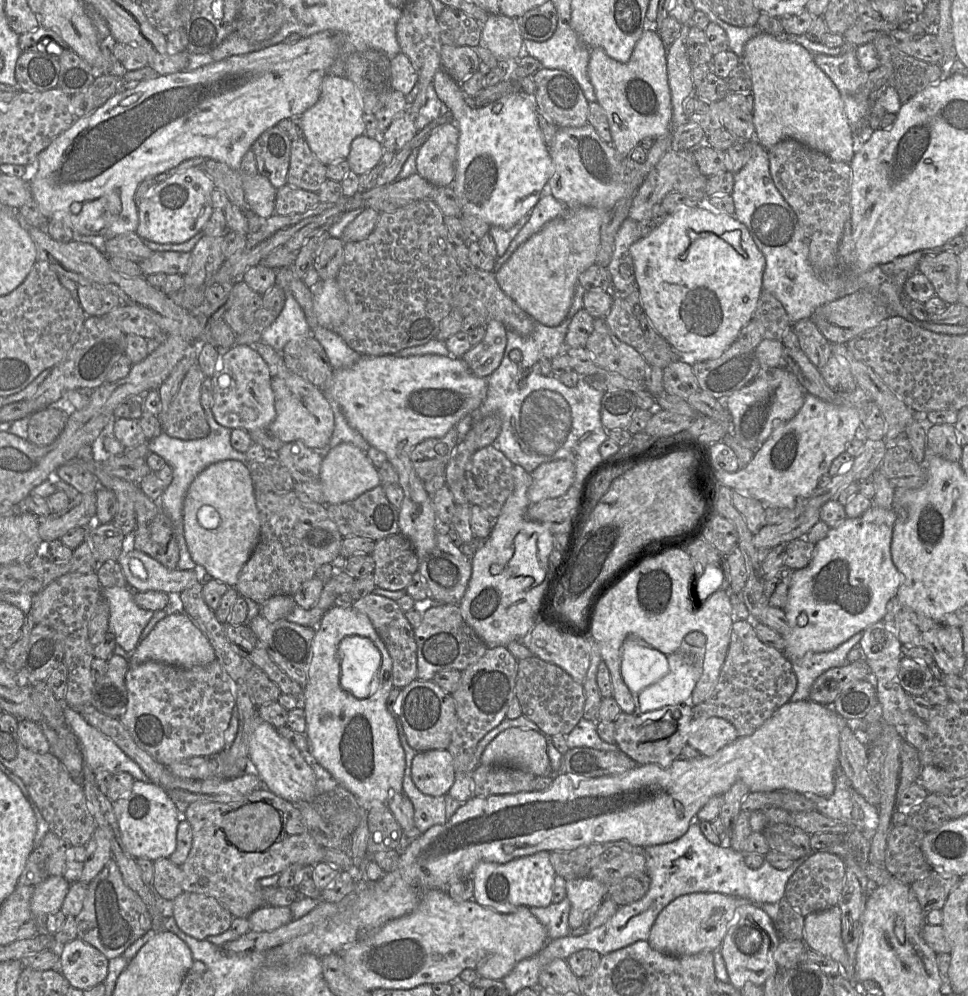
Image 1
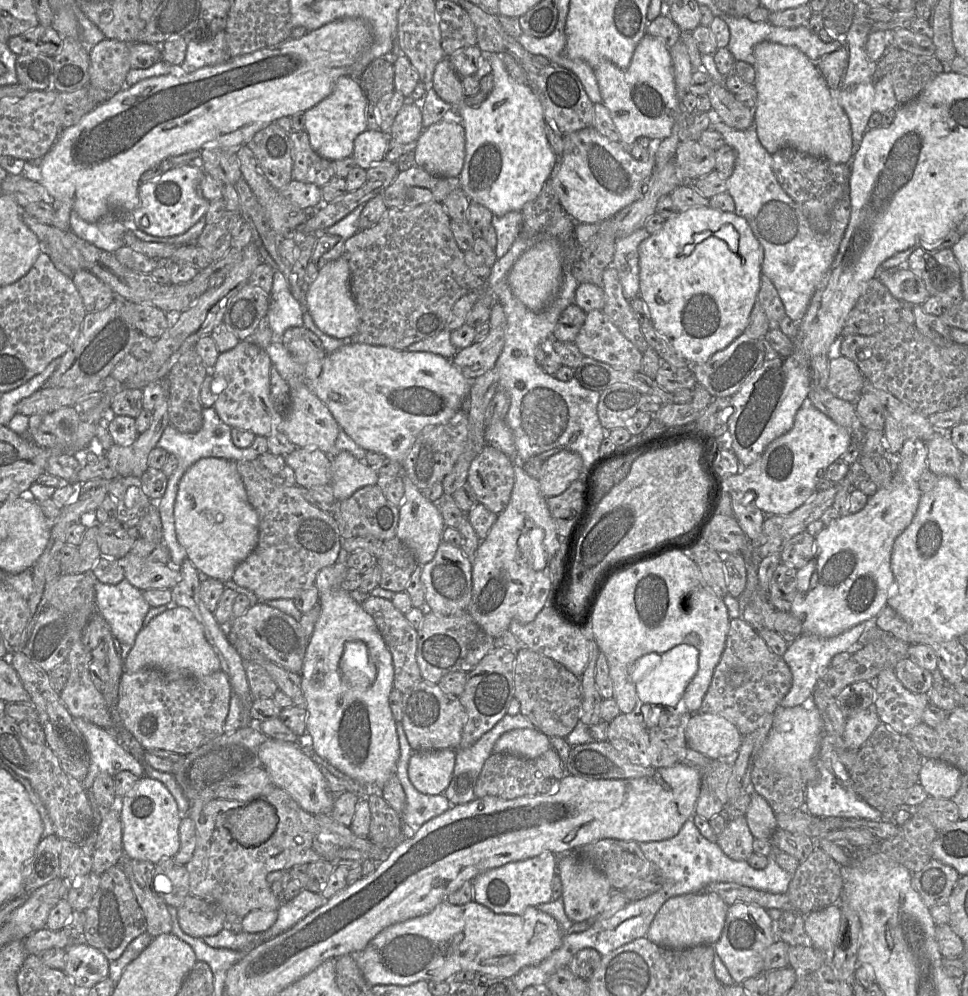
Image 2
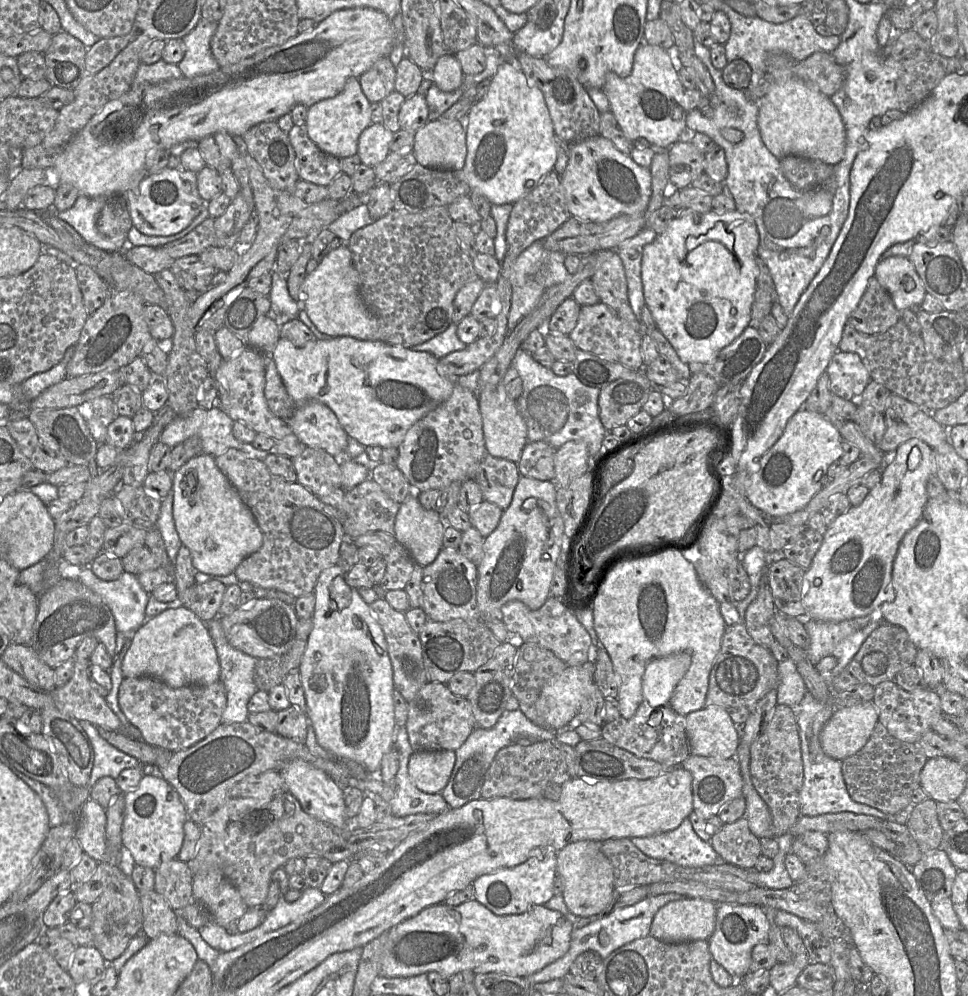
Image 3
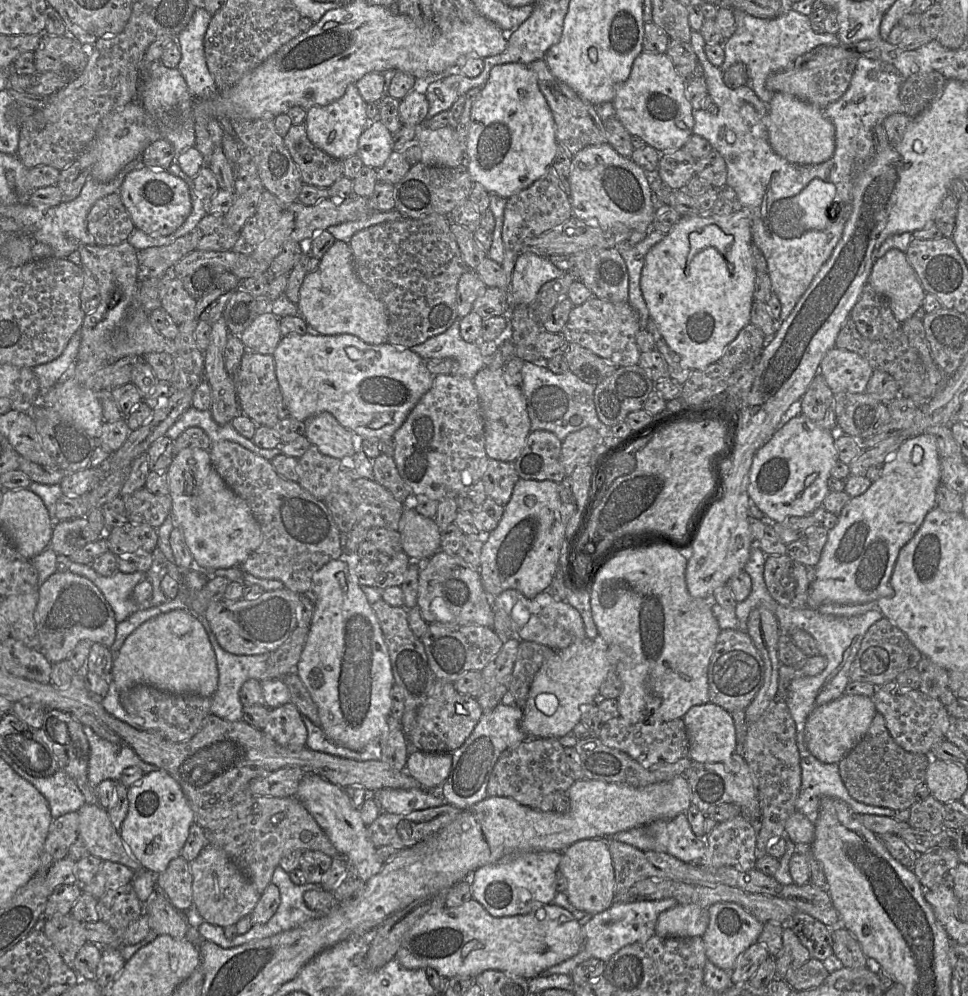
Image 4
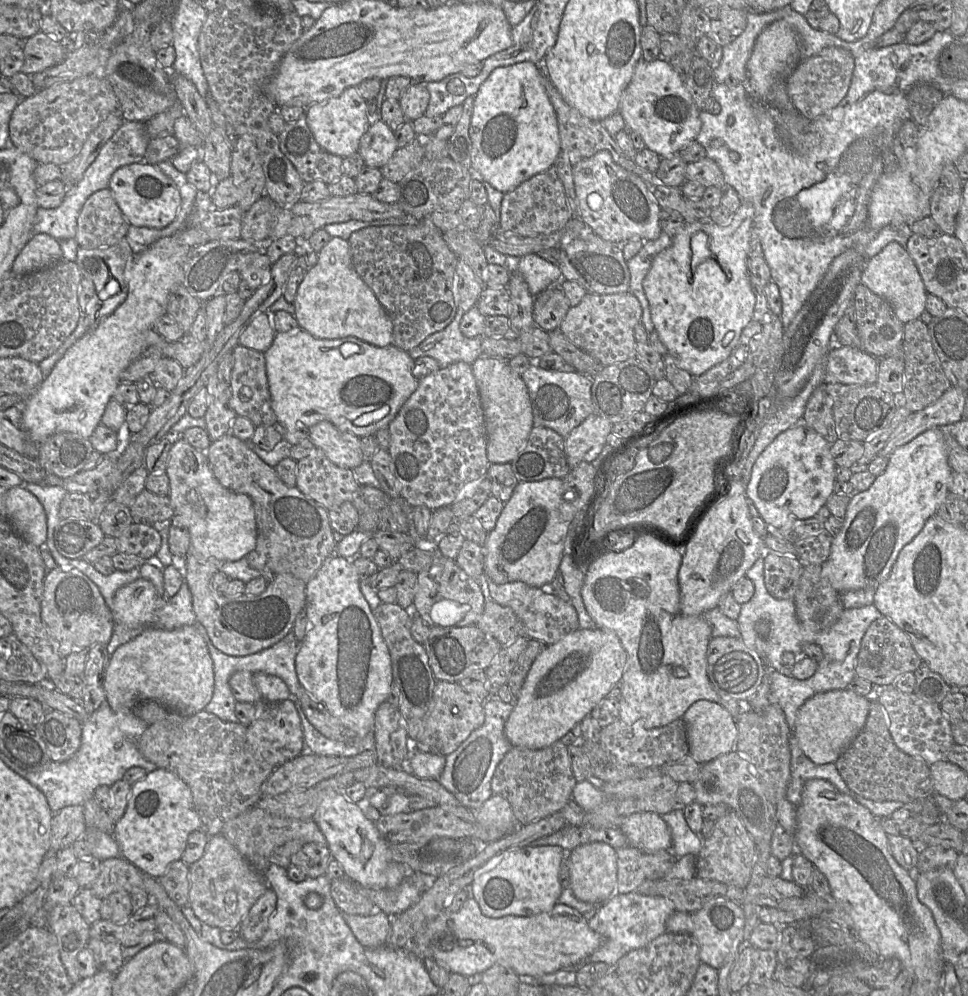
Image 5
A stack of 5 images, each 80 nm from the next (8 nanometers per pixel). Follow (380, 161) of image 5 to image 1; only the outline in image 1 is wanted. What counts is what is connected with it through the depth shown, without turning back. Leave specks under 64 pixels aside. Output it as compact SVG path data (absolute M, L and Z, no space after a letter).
M366 134L356 137L347 158L350 169L359 176L370 171L379 164L383 151L381 139Z

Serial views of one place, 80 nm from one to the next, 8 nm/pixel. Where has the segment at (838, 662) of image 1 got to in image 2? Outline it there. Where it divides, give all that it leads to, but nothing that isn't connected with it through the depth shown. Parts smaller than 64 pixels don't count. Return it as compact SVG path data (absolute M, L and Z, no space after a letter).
M875 618L862 622L843 633L834 637L821 637L813 634L803 633L795 641L789 643L788 649L783 656L792 674L792 686L786 696L782 699L781 707L795 707L802 705L808 698L812 697L813 691L819 679L826 673L832 658L839 653L847 652L848 648L858 641L865 630L876 627Z

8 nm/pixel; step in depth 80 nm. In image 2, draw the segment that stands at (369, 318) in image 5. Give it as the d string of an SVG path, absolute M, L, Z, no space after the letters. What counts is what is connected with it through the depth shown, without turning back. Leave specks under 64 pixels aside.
M344 256L328 262L319 269L316 279L305 289L303 306L311 315L315 325L326 335L349 341L357 332L360 318L350 290L351 272Z

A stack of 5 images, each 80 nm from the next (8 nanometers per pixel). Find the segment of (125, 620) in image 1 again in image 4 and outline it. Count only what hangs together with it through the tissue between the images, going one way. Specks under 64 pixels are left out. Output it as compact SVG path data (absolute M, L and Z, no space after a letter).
M59 554L56 558L57 563L64 564L70 572L83 576L95 584L111 606L117 623L126 620L140 609L133 600L132 594L135 586L145 579L146 573L127 574L118 571L110 577L104 577L91 565L73 562L69 557Z

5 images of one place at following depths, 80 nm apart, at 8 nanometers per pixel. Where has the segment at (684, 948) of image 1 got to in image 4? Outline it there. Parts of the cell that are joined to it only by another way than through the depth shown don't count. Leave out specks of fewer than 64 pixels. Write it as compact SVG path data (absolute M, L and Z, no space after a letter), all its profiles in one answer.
M677 904L659 915L655 934L662 938L702 938L708 925L707 908L696 904Z

